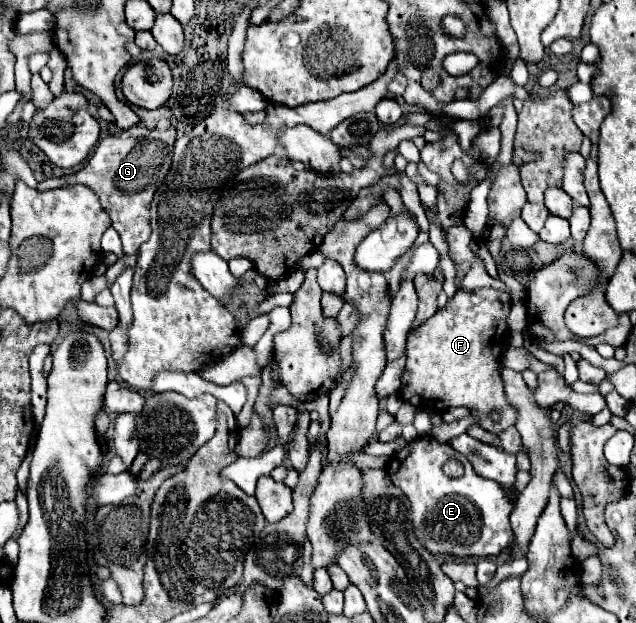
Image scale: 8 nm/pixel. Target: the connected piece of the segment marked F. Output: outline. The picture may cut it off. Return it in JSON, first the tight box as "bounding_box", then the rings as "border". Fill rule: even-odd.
{"bounding_box":[400,288,516,434],"border":[[[458,288],[454,298],[448,300],[444,308],[438,308],[432,318],[428,318],[418,328],[410,330],[408,334],[408,346],[406,346],[406,366],[402,374],[402,385],[400,392],[402,397],[416,406],[418,410],[432,410],[432,412],[446,412],[454,406],[464,406],[470,410],[470,414],[476,418],[478,426],[500,434],[516,424],[516,408],[508,402],[504,394],[504,382],[500,374],[502,366],[502,354],[510,346],[508,336],[508,314],[510,314],[511,299],[508,293],[494,290],[494,288],[478,288],[478,290],[462,290]],[[498,410],[502,420],[494,424],[490,420],[490,412]]]}

